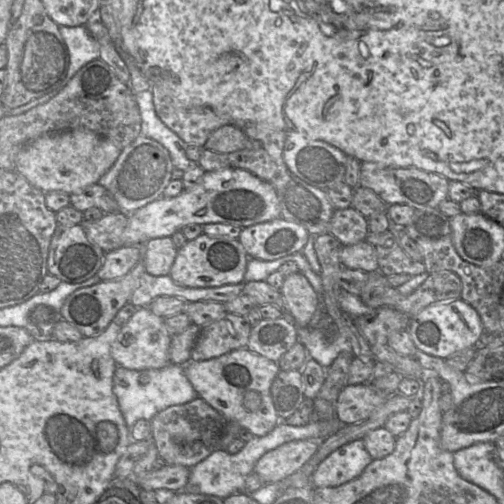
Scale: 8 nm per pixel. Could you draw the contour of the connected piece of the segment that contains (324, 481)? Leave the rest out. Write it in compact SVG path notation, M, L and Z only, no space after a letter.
M363 440L345 444L327 456L312 475L314 488L337 487L357 478L372 462Z

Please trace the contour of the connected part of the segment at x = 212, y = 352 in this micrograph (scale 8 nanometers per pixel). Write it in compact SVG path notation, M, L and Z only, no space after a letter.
M226 313L221 319L201 327L191 360L203 361L246 348L251 325L240 315Z

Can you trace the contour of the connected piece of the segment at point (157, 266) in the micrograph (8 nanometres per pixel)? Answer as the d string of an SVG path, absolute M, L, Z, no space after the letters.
M171 237L154 238L145 243L144 267L152 276L169 275L178 249Z

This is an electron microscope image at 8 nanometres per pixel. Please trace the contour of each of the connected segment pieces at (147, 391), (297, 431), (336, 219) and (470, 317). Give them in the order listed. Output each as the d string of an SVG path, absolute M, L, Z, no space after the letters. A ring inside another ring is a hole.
M168 364L161 369L137 371L116 366L113 373L113 393L117 398L120 411L128 428L139 419L151 420L157 413L169 406L190 402L198 397L184 372L184 365ZM139 376L148 376L149 381L143 385Z
M337 418L313 420L305 426L291 426L285 422L280 422L268 434L255 436L251 441L247 442L239 453L231 454L226 450L217 449L206 459L191 467L188 482L182 491L191 494L213 495L225 499L230 495L242 492L242 487L247 476L254 471L257 461L267 452L294 440L324 440L335 434L341 426L342 424Z
M353 207L335 209L329 224L329 233L343 246L365 241L369 233L367 218Z
M462 299L435 303L410 318L407 331L415 347L434 357L447 359L461 350L477 347L483 325L478 312Z

